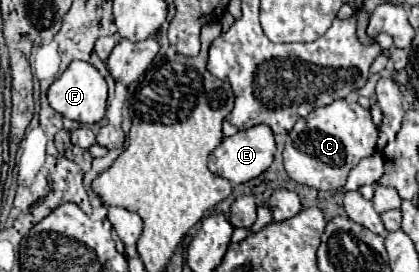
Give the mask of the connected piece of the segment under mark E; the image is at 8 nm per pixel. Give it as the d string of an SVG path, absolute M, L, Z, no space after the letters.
M266 124L252 126L248 130L240 130L230 138L224 138L222 144L210 154L210 166L212 172L230 180L230 184L244 184L256 176L260 176L274 160L276 144L274 144L274 134Z

